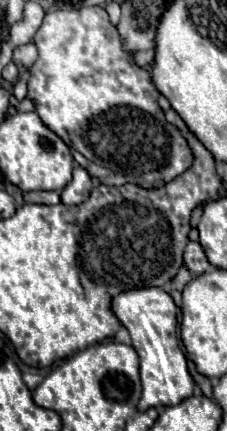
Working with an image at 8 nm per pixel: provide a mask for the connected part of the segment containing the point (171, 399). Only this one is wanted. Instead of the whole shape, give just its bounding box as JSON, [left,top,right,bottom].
[112,288,194,412]

